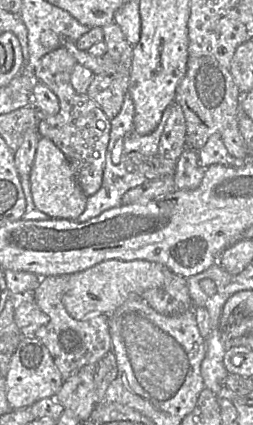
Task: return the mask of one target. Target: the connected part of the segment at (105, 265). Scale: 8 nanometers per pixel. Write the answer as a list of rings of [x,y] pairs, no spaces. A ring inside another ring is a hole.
[[[107,260],[67,277],[63,304],[76,320],[109,315],[128,299],[145,300],[156,312],[170,317],[191,307],[187,278],[176,275],[160,263],[146,260]]]

